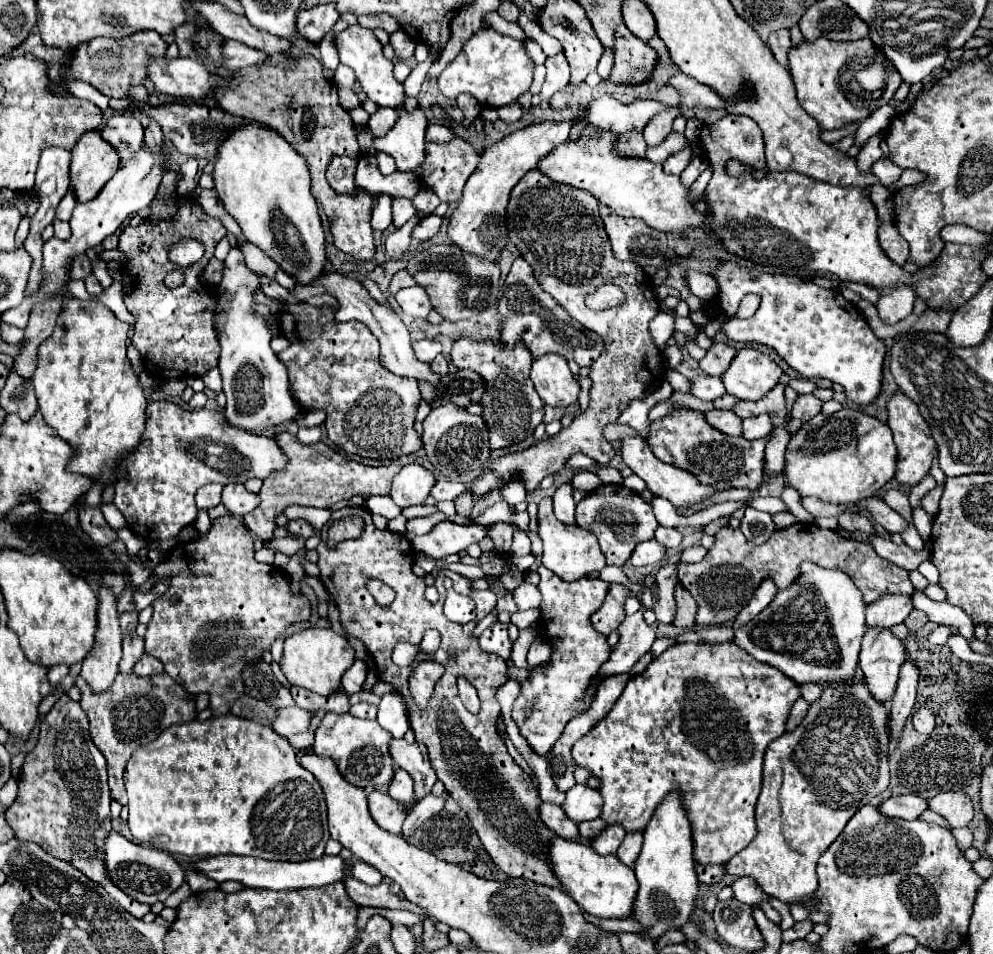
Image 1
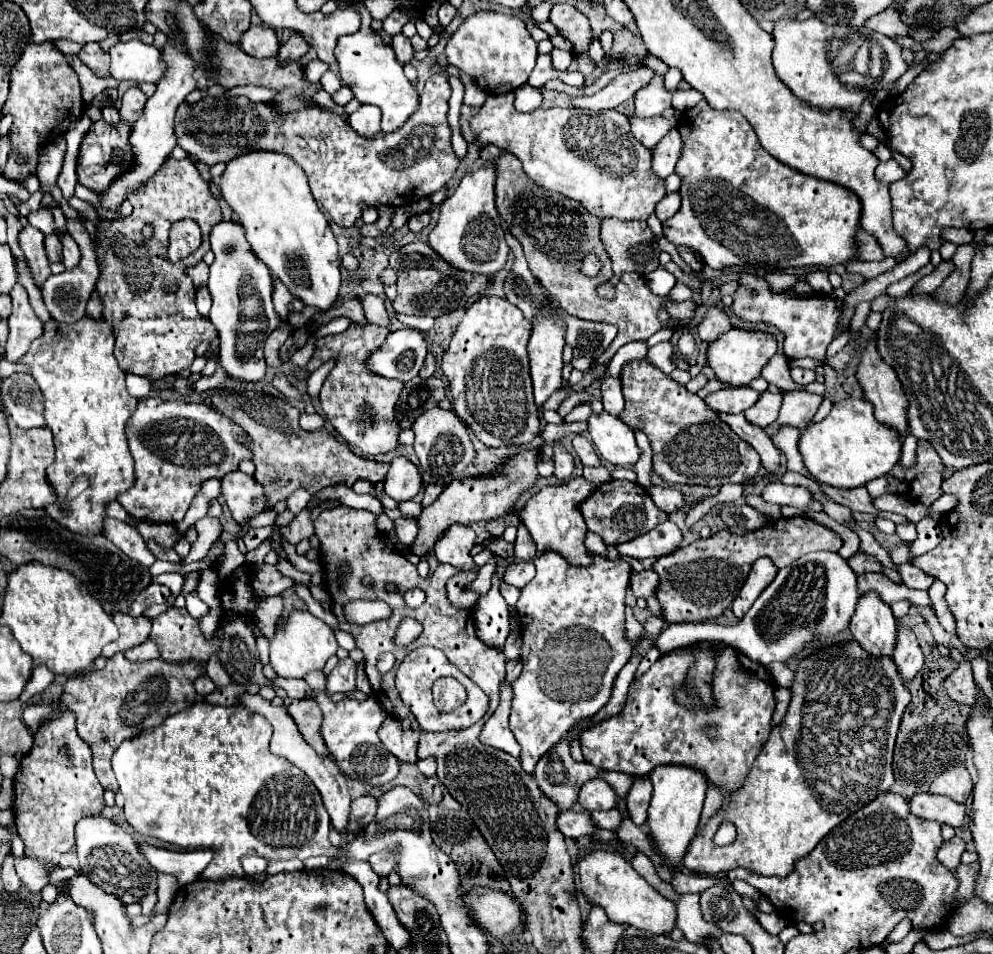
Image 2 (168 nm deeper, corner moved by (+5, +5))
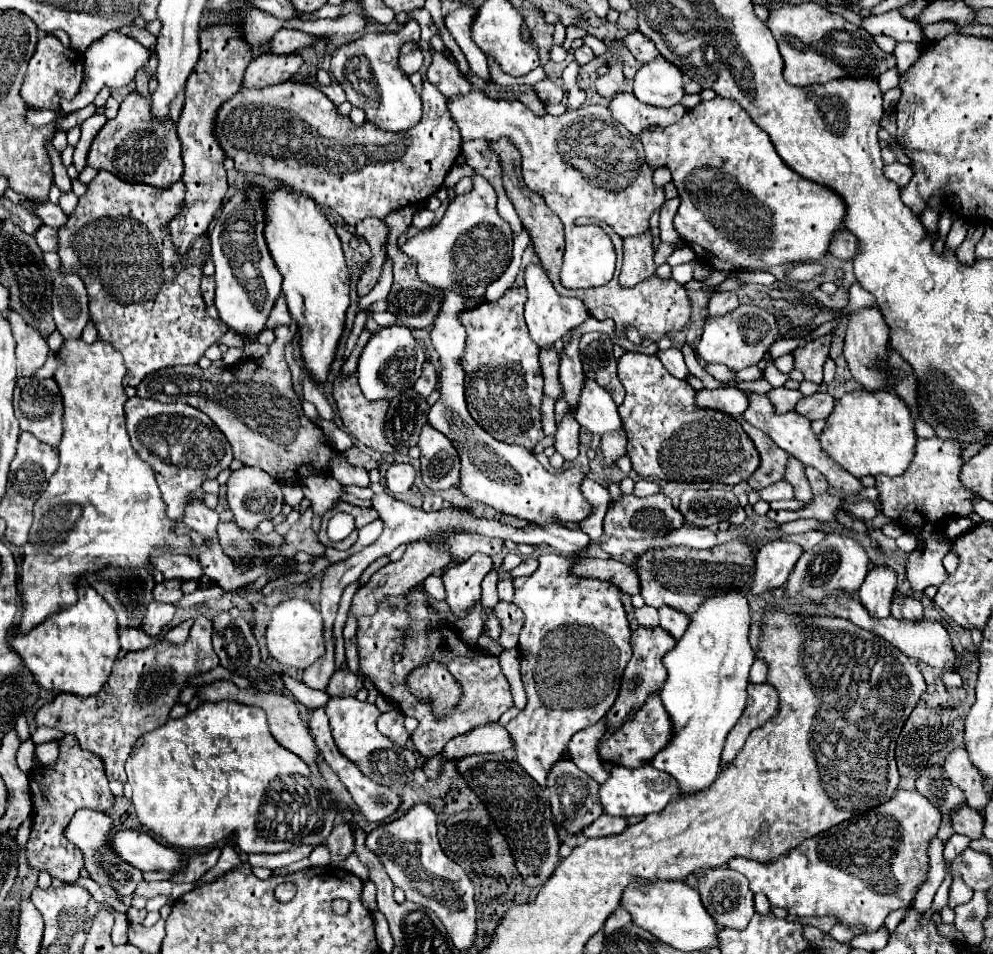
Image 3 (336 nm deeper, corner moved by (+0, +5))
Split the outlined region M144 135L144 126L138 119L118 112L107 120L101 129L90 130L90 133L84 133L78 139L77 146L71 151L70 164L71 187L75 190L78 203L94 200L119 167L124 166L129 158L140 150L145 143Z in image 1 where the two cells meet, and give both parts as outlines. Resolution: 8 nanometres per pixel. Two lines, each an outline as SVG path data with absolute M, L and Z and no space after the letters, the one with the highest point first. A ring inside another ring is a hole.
M116 113L110 120L107 120L101 127L102 138L114 146L120 156L120 167L128 162L145 143L144 126L140 121L123 113Z
M101 129L84 133L72 148L71 156L70 181L78 203L94 200L121 162L114 146L102 138Z

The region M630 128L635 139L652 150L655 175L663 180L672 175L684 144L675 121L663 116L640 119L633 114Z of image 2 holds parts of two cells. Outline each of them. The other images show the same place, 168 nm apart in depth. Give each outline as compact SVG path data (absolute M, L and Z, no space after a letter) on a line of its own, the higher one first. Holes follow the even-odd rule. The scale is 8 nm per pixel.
M633 114L630 119L631 133L649 150L655 149L657 144L660 144L660 141L670 133L670 129L674 125L676 125L675 121L663 116L640 119Z
M672 126L670 133L665 136L664 140L660 141L660 144L657 144L655 149L652 149L652 168L655 175L664 180L675 172L683 144L684 142L682 141L681 134L679 134L678 126Z

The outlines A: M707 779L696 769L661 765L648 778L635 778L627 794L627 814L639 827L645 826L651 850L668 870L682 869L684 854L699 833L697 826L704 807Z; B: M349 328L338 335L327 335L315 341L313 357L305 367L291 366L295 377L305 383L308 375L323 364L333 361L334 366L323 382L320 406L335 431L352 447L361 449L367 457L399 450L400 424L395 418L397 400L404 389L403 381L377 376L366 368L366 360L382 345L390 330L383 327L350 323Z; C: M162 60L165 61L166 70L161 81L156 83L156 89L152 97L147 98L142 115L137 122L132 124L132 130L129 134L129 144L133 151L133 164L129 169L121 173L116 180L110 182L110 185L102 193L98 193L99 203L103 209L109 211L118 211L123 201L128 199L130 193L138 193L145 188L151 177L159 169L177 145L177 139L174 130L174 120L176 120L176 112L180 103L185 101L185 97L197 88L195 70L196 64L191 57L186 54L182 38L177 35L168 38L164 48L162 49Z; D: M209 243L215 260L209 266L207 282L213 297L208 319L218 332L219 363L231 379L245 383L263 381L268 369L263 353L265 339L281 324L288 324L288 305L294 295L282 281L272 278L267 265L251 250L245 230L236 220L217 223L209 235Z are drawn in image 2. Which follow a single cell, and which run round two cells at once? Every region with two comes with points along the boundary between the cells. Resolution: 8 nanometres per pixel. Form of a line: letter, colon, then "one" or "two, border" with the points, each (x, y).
A: two, border (648, 777), (652, 790), (645, 826)
B: one
C: one
D: two, border (273, 278), (271, 302), (282, 323)

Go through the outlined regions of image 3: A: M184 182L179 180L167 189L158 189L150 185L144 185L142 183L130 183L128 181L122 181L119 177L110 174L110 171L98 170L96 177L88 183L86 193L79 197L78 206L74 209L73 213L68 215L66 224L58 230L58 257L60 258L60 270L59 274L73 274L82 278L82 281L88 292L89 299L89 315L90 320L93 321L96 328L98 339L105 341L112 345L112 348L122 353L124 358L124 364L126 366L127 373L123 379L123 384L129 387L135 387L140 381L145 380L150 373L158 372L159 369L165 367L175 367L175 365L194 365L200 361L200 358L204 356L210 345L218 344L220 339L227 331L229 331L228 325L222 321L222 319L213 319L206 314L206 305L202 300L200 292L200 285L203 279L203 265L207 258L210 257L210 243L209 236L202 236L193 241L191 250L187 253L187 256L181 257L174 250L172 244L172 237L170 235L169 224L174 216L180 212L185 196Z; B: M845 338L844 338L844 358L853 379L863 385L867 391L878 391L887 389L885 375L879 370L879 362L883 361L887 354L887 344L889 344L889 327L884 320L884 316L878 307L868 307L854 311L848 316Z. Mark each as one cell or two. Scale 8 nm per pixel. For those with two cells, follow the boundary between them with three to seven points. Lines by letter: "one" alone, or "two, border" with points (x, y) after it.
A: one
B: one

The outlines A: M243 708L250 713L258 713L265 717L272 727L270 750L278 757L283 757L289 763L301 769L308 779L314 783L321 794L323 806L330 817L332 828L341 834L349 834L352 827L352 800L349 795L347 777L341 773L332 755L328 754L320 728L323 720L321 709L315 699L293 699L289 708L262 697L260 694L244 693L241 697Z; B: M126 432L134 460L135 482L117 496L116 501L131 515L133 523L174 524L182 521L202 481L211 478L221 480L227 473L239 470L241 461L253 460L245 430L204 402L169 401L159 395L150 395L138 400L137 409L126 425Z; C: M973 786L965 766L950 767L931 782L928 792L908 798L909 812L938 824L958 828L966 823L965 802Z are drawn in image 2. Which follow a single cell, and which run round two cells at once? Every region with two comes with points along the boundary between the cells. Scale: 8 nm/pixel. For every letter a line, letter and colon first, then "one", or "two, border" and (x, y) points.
A: two, border (287, 709), (286, 711), (300, 735), (315, 750), (321, 754), (327, 754)
B: one
C: two, border (928, 792), (948, 796), (964, 804)

